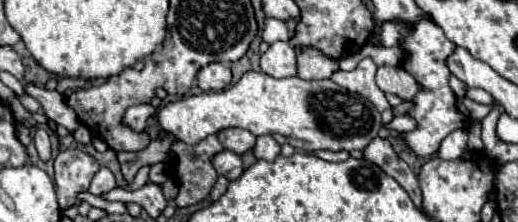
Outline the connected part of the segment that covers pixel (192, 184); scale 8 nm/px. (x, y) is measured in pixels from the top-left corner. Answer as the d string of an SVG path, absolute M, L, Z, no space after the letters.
M208 136L194 146L188 146L184 142L176 142L172 146L172 152L176 154L174 174L180 186L180 194L176 196L178 206L198 204L208 198L212 190L210 156L218 154L222 148L224 146L216 136Z

